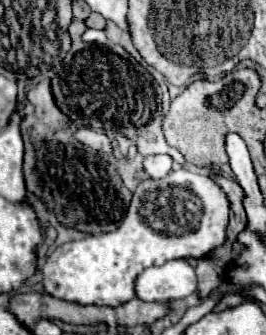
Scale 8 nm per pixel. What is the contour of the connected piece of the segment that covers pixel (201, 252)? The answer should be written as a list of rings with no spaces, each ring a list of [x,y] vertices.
[[[189,169],[171,171],[163,179],[145,179],[137,185],[127,219],[115,233],[91,235],[79,241],[69,241],[59,245],[43,265],[43,289],[47,295],[57,299],[79,303],[79,305],[107,305],[119,307],[135,297],[135,277],[153,265],[163,265],[171,259],[201,259],[207,257],[213,249],[221,247],[227,241],[229,225],[229,199],[223,189],[209,175],[195,173]]]

